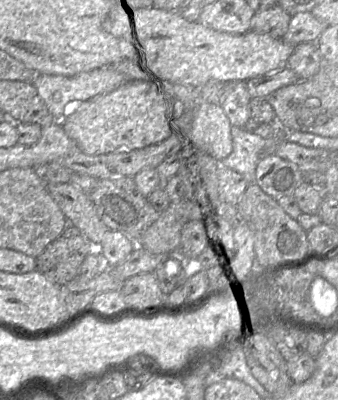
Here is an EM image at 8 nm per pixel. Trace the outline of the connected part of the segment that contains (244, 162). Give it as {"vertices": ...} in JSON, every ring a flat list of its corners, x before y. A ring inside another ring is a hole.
{"vertices":[[232,126,231,134,233,151,220,163,242,174,250,184,253,184,255,183,257,164,263,156,265,139,238,126]]}

